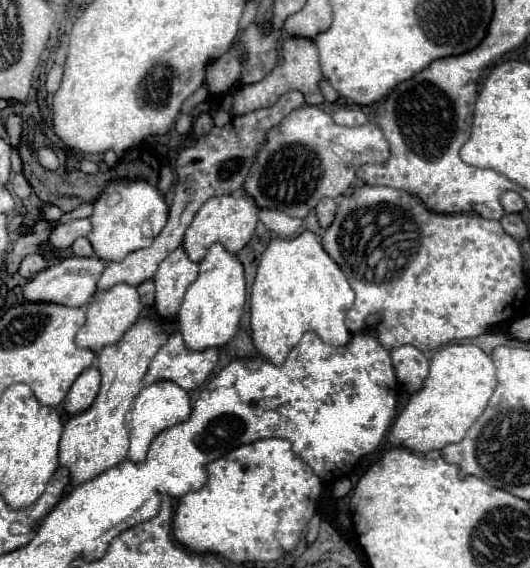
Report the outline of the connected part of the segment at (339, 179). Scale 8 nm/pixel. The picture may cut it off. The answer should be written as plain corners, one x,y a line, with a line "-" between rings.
325,102
324,104
321,104
320,106
318,105
301,105
299,109
293,109
279,125
275,125
275,129
271,129
271,131
267,131
267,141
265,141
265,145
261,145
261,149
259,149
259,153
257,153
257,157
255,157
255,165
249,169
249,175
247,175
247,179
245,179
245,183
243,183
243,189
245,189
245,193
249,195
249,197
253,197
253,201
255,201
255,205
257,207
261,207
261,209
277,209
277,211
283,211
283,213
287,213
287,215
291,215
291,217
305,217
311,209
315,209
315,205
321,201
321,197
331,197
331,199
335,199
335,197
341,197
345,191
347,191
347,187
353,183
353,169
355,167
359,167
359,165
363,165
363,163
383,163
387,157
389,157
389,145
387,145
387,139
379,133
379,127
377,125
373,125
373,123
367,123
367,117
365,117
365,113
361,111
361,109
338,109
339,107
349,107
349,106
344,106
344,105
339,105
337,103
330,103
330,102

